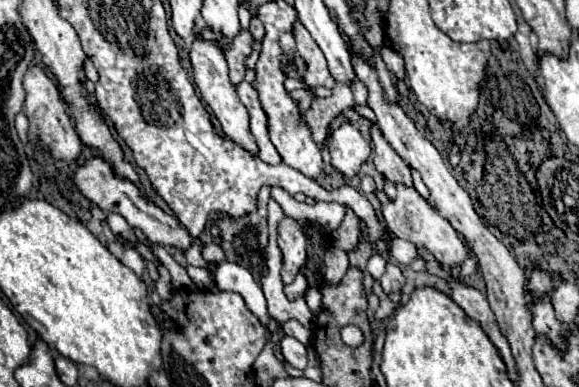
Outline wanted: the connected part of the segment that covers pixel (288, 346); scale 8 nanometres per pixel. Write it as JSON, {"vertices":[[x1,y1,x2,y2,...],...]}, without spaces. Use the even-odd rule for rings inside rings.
{"vertices":[[284,336,280,342,282,348,282,356,298,370,304,370,308,364,308,356,306,356,306,346,302,342,298,342,292,336]]}

